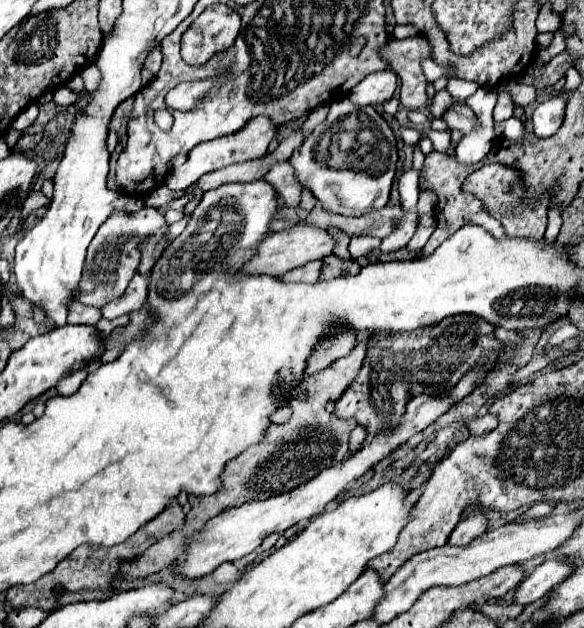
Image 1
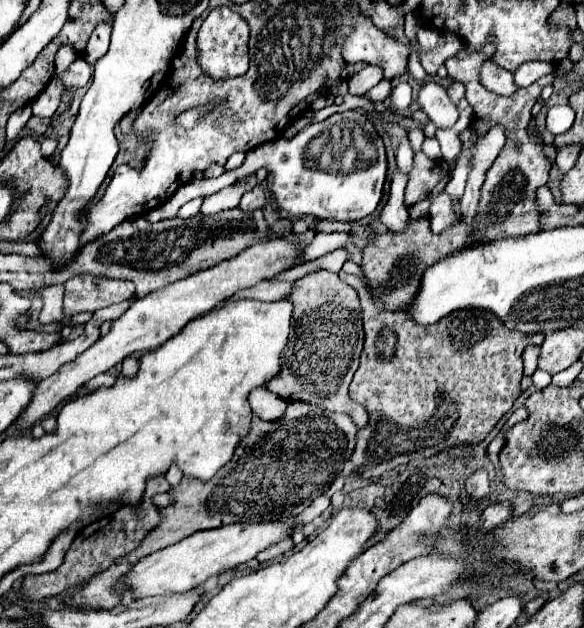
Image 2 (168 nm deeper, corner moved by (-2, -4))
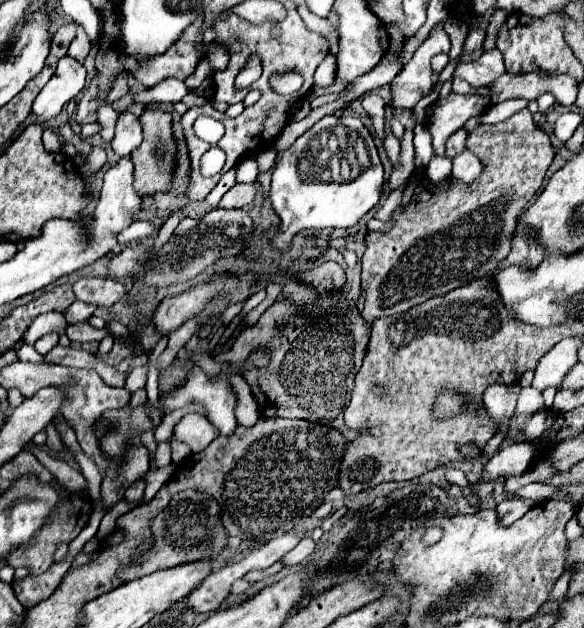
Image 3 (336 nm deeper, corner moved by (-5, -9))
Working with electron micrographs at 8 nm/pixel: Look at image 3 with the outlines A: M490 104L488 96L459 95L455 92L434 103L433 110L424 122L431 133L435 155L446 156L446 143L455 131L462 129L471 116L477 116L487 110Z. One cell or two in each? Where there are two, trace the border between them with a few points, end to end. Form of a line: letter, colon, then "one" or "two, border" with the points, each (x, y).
A: one

